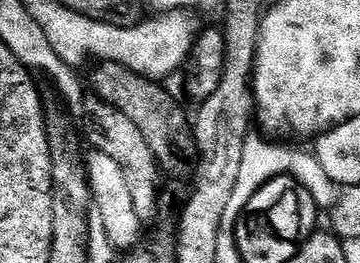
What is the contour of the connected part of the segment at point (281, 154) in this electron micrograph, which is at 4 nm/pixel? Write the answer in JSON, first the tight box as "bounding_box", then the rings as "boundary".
{"bounding_box":[223,135,339,223],"boundary":[[[250,135],[245,140],[239,179],[236,179],[235,191],[232,192],[227,211],[223,214],[223,221],[225,223],[236,222],[247,207],[247,203],[251,203],[251,195],[255,195],[255,191],[259,191],[268,181],[276,177],[293,177],[303,187],[307,187],[307,191],[311,191],[311,199],[315,199],[318,210],[332,210],[333,206],[337,204],[339,187],[325,174],[323,167],[317,162],[316,156],[312,152],[304,153],[301,149],[288,149],[285,146],[288,144],[274,143],[264,136],[261,137]]]}

